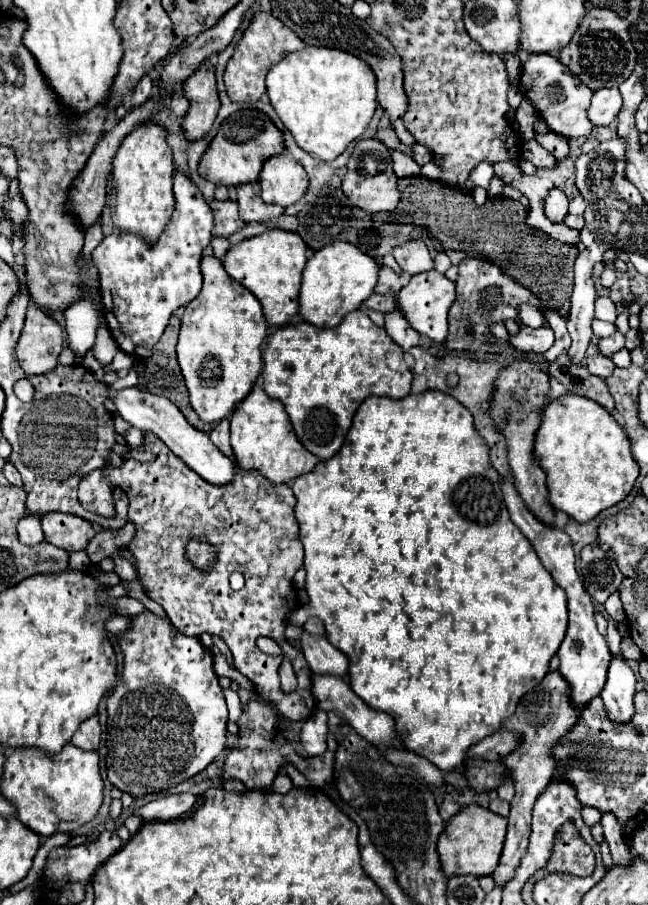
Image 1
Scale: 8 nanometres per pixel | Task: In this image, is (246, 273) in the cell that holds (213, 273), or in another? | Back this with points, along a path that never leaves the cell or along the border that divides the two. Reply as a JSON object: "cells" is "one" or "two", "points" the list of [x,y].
{"cells":"two","points":[[222,260],[225,271],[259,300],[270,328]]}

